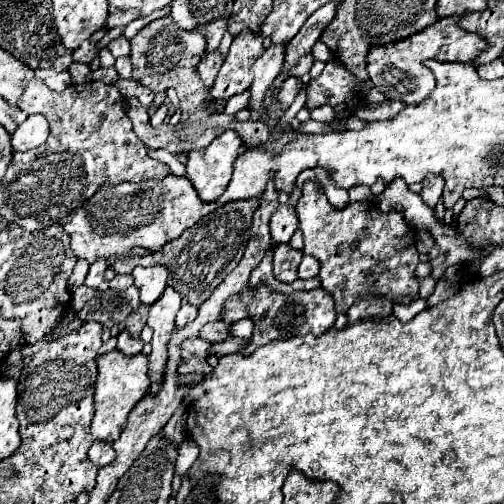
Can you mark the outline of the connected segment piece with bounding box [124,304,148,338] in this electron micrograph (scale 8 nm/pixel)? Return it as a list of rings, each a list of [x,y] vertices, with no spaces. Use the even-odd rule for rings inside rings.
[[[140,304],[140,308],[136,308],[128,318],[126,318],[126,330],[132,334],[132,336],[140,336],[142,328],[146,326],[146,318],[148,318],[148,306],[146,304]]]

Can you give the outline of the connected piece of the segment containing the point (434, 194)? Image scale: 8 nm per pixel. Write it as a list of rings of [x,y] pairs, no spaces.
[[[426,176],[422,180],[422,200],[428,204],[428,206],[436,206],[436,202],[440,200],[442,196],[442,188],[444,188],[444,180],[440,176]]]

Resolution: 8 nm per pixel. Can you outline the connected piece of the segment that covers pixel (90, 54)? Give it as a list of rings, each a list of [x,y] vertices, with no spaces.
[[[82,42],[80,44],[80,48],[76,48],[76,50],[72,50],[72,56],[74,56],[74,60],[76,62],[84,62],[84,64],[90,64],[92,62],[92,58],[98,54],[98,50],[96,50],[96,46],[94,46],[94,42]]]

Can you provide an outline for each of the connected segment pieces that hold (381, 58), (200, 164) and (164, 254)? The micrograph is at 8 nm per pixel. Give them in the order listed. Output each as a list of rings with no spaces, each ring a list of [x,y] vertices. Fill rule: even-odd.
[[[458,16],[438,18],[436,24],[422,32],[416,32],[396,44],[386,44],[384,48],[372,48],[368,54],[368,74],[374,86],[384,92],[390,100],[400,100],[404,104],[420,104],[434,90],[434,74],[424,66],[424,60],[434,58],[440,62],[472,62],[488,46],[488,40],[466,32],[460,28]]]
[[[226,130],[210,146],[188,154],[186,176],[202,202],[214,202],[224,192],[224,186],[228,186],[240,144],[240,136],[234,130]]]
[[[258,198],[226,202],[218,210],[208,214],[208,224],[196,224],[184,230],[180,238],[168,242],[158,254],[126,258],[122,256],[112,264],[112,268],[120,274],[130,274],[136,266],[156,266],[160,262],[168,268],[168,284],[176,286],[182,296],[194,290],[192,304],[200,306],[210,296],[212,288],[216,288],[216,284],[220,284],[220,280],[224,280],[224,276],[228,276],[228,272],[232,272],[232,268],[236,268],[236,264],[240,262],[240,256],[244,254],[244,244],[250,236],[252,212],[256,210],[256,204]]]

